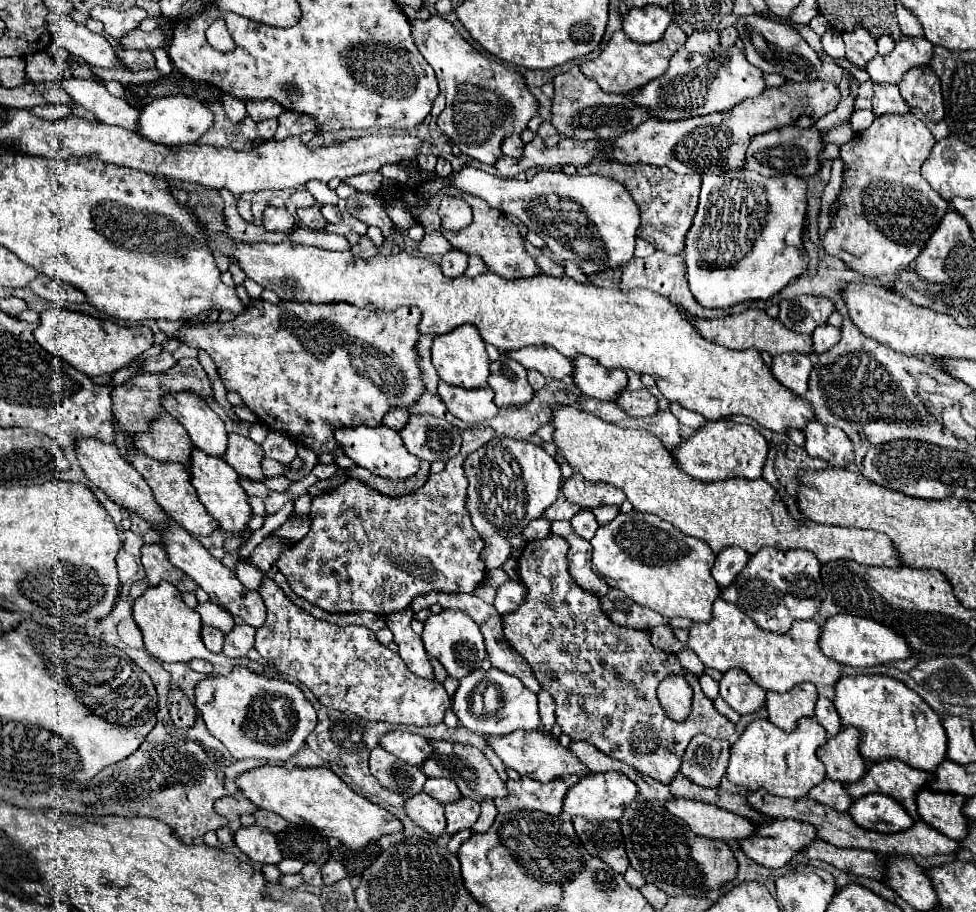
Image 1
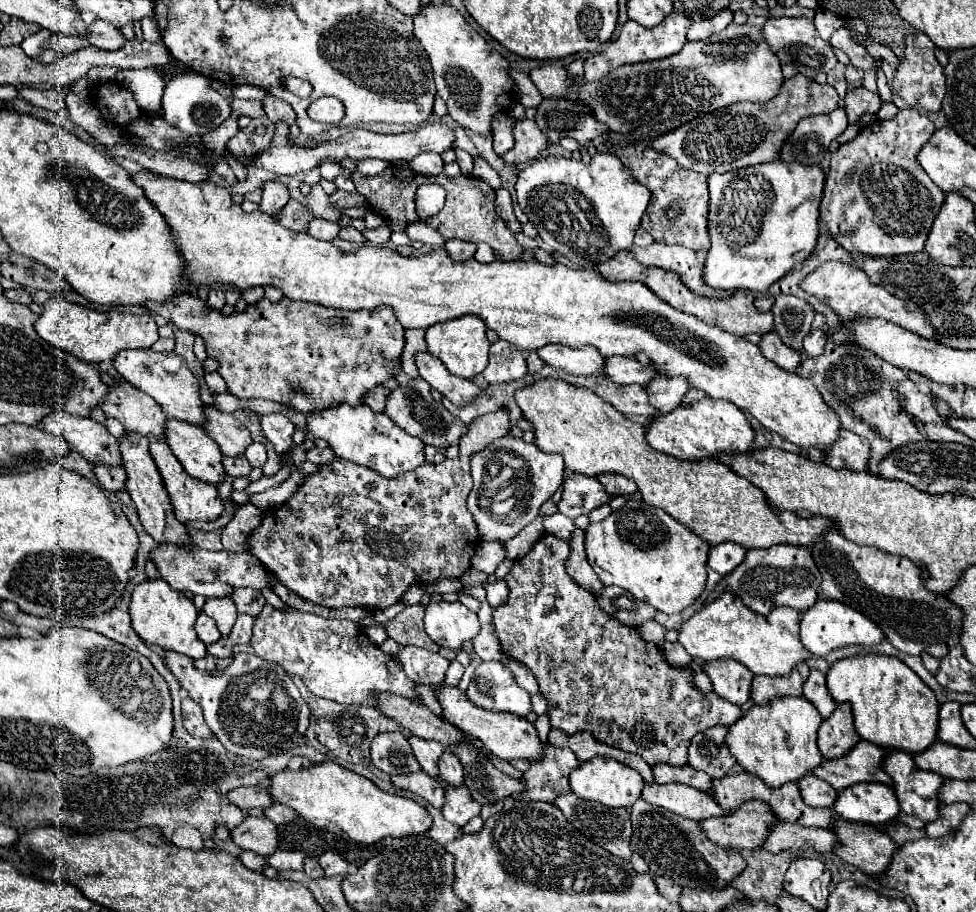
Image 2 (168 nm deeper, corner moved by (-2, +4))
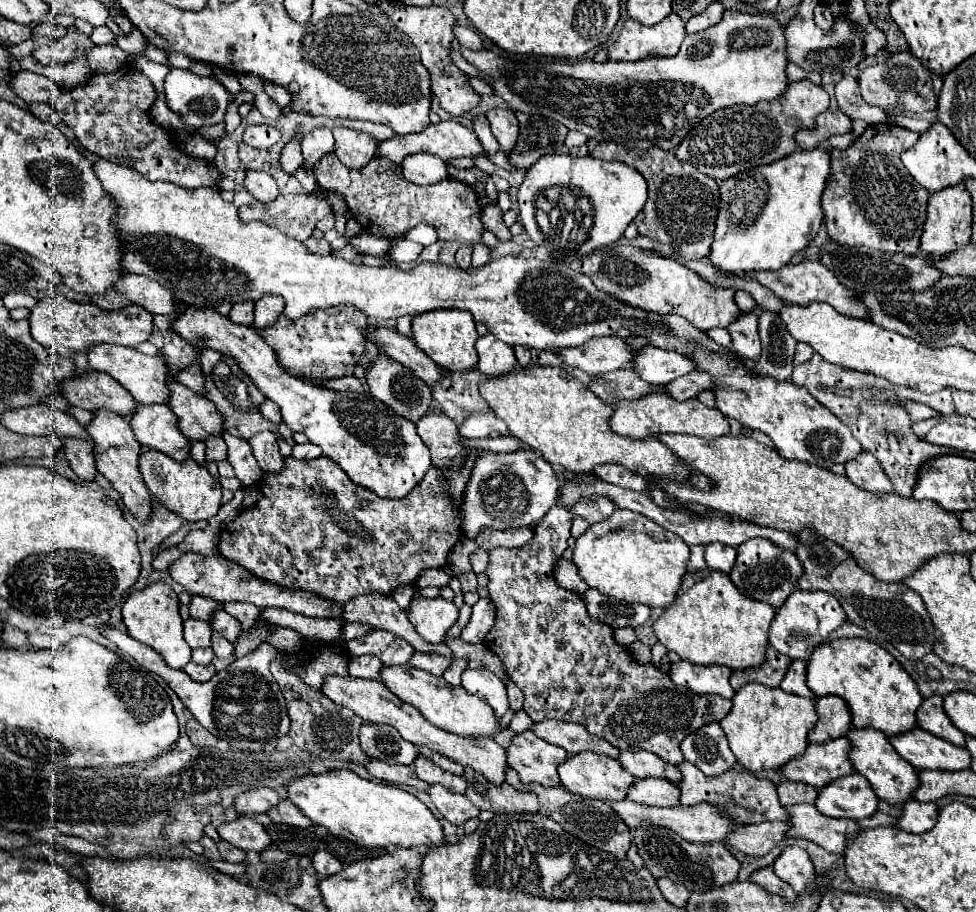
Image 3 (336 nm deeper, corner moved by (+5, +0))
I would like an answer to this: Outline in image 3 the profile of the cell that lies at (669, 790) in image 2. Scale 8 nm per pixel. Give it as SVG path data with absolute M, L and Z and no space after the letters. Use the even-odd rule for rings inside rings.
M654 777L636 781L628 791L630 801L650 807L680 807L678 797L680 797L680 789L674 783Z

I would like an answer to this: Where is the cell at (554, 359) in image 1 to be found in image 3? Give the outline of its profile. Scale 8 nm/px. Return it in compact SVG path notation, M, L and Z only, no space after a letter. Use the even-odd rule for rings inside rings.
M598 337L586 341L582 347L556 349L556 353L566 365L578 367L588 375L600 375L630 365L634 353L644 345L642 337L630 337L628 343L620 337Z

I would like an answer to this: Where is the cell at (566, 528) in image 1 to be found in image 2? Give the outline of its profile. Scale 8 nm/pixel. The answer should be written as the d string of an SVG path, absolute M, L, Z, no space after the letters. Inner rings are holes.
M575 529L573 537L571 537L571 555L565 561L565 569L569 573L569 577L579 583L583 589L591 591L591 593L599 593L603 589L603 583L599 581L597 573L593 571L593 567L589 565L587 557L585 557L585 531Z

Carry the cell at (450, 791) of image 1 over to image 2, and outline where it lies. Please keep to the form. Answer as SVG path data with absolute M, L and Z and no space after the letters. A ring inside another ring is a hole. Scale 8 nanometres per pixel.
M445 749L439 757L439 777L445 785L461 785L463 783L463 767L457 755L451 749Z

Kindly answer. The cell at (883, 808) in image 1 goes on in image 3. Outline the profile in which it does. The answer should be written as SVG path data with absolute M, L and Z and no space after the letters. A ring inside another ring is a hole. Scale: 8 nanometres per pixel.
M852 773L820 789L816 807L826 817L860 821L876 813L878 797L866 777Z

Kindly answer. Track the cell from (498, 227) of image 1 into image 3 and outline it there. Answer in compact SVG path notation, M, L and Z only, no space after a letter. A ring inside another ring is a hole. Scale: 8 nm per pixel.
M334 153L326 155L320 161L320 165L314 169L314 175L322 189L340 193L346 199L352 217L364 227L364 231L376 237L402 237L412 227L428 223L436 229L440 241L466 241L472 245L482 243L482 207L478 203L474 187L470 187L468 183L444 179L436 185L420 187L406 181L402 167L394 165L388 159L374 157L364 169L348 169L338 161Z

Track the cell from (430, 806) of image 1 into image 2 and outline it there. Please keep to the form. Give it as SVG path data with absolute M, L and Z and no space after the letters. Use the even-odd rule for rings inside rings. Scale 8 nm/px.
M417 771L417 773L407 773L407 775L393 775L391 777L391 783L399 789L407 789L407 791L413 791L417 795L421 795L423 799L431 801L433 807L441 809L445 797L443 797L443 785L429 777L427 773L423 771Z

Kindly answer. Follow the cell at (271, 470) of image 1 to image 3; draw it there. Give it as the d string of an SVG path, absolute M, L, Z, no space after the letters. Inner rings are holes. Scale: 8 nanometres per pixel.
M224 433L222 437L228 445L228 461L234 467L236 477L242 481L244 487L256 485L262 479L262 471L252 455L252 447L244 439L234 437L230 433Z

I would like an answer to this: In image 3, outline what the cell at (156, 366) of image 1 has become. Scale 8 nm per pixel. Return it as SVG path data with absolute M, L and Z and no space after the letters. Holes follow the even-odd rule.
M94 345L88 351L88 363L96 371L112 375L124 389L130 391L130 395L140 405L166 405L170 401L170 393L168 393L170 369L166 367L166 361L160 355L150 357L136 349L124 349L118 345Z

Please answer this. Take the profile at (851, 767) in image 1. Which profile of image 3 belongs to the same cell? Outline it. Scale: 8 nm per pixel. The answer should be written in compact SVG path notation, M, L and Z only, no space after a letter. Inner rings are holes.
M826 695L816 699L816 713L818 713L818 723L810 731L810 737L808 737L810 743L822 745L826 741L846 737L848 729L852 727L848 705L836 695Z

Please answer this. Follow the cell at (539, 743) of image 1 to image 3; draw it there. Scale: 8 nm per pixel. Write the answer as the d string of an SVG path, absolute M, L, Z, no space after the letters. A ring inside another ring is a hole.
M402 665L402 667L382 669L382 679L396 697L414 705L432 725L446 729L450 733L458 733L458 737L476 737L476 739L494 737L500 731L504 731L504 727L500 725L500 719L494 717L494 709L490 709L490 705L486 705L478 697L468 695L462 687L446 685L444 677L436 677L420 669L406 669Z

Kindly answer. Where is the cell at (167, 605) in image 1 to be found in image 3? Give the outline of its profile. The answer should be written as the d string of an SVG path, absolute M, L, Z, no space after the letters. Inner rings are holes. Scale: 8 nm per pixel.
M152 583L142 591L130 593L122 607L122 617L124 617L124 625L128 629L128 635L140 643L152 647L154 651L158 651L170 667L182 669L190 661L192 649L188 647L188 643L182 637L182 617L180 617L178 595L174 593L174 589L170 585Z

